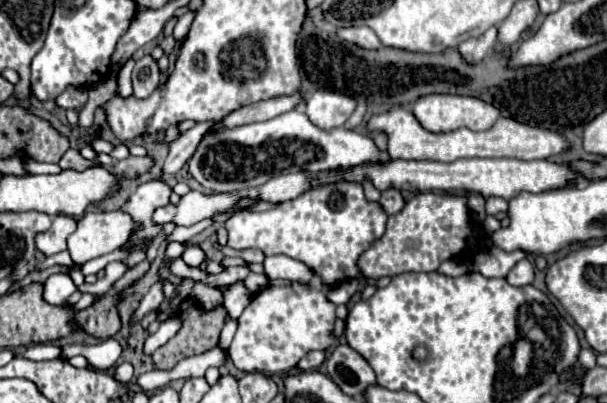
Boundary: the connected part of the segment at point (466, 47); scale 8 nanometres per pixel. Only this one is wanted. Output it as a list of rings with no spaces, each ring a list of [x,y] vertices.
[[[488,28],[482,36],[468,38],[464,42],[460,42],[458,44],[458,52],[464,58],[464,62],[480,64],[486,58],[486,54],[496,46],[496,36],[498,36],[498,30],[496,28]]]

